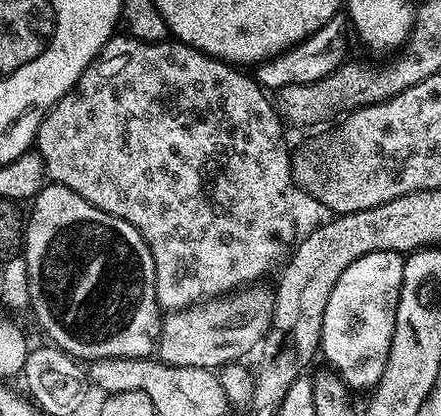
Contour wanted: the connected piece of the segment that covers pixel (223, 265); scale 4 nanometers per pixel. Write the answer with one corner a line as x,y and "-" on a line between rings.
114,35
101,48
97,58
85,68
83,75
79,75
75,87
67,91
63,99
59,99
59,103
55,103
37,132
35,149
45,160
45,172
50,182
66,185
71,191
87,199
87,203
126,220
142,233
154,256
157,299
162,310
185,309
193,305
195,299
225,295
246,283
256,282
256,277
263,276
272,267
273,260
284,251
285,244
292,239
293,232
297,229
297,205
293,202
293,196
298,196
299,190
293,179
291,149
290,146
285,146
286,126
274,102
265,98
268,97
266,90
250,74
248,77
245,73
248,72
227,61
209,57
176,39
136,41
128,35

